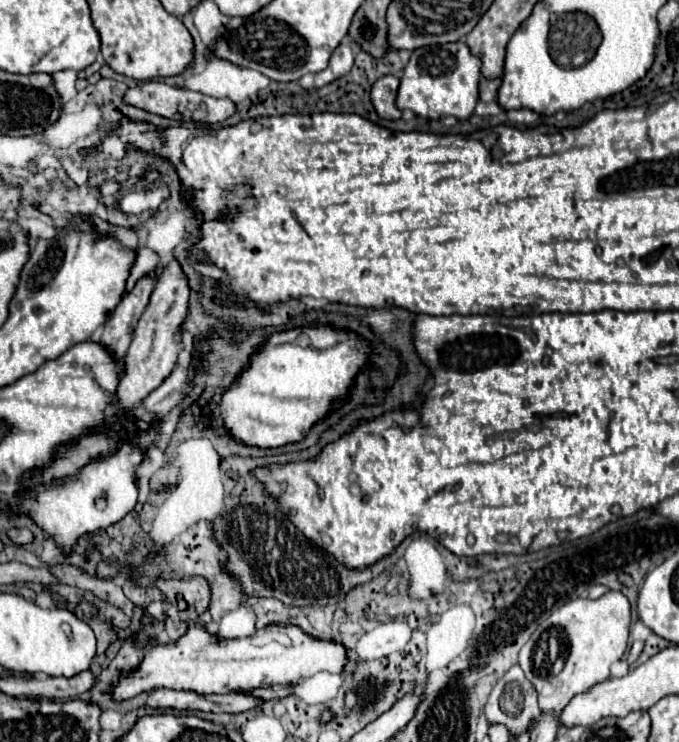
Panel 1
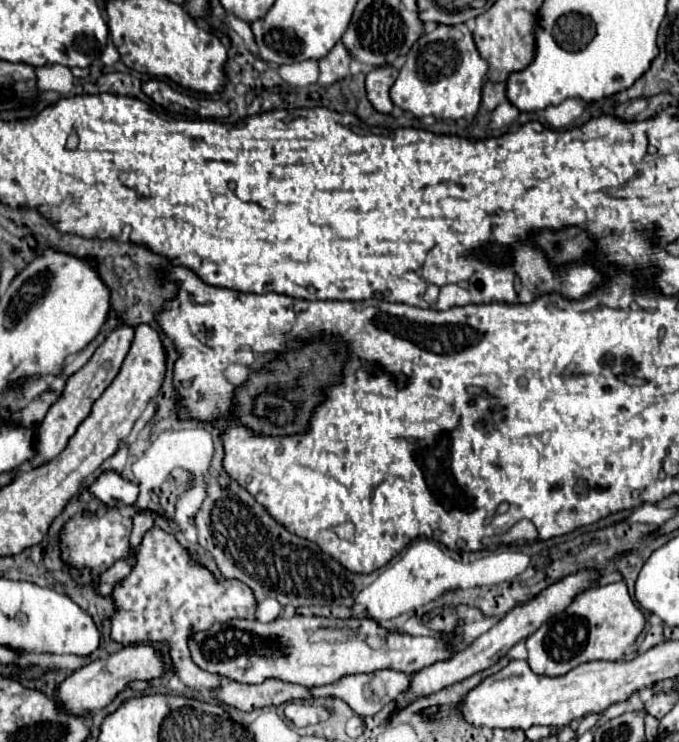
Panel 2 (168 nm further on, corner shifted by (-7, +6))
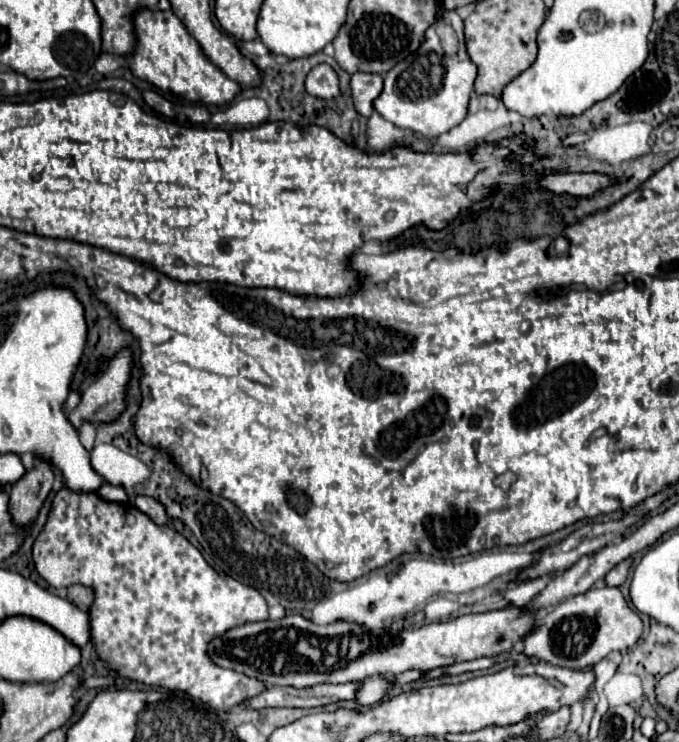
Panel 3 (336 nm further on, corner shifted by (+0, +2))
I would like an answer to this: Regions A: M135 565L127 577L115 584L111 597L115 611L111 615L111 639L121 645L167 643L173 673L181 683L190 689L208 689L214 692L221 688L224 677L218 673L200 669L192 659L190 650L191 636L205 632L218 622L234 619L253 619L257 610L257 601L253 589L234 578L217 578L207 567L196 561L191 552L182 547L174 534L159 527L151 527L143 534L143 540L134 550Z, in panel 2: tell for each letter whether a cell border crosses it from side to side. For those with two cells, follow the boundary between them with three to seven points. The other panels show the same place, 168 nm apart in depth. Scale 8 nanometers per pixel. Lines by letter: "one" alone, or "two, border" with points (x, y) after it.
A: one

